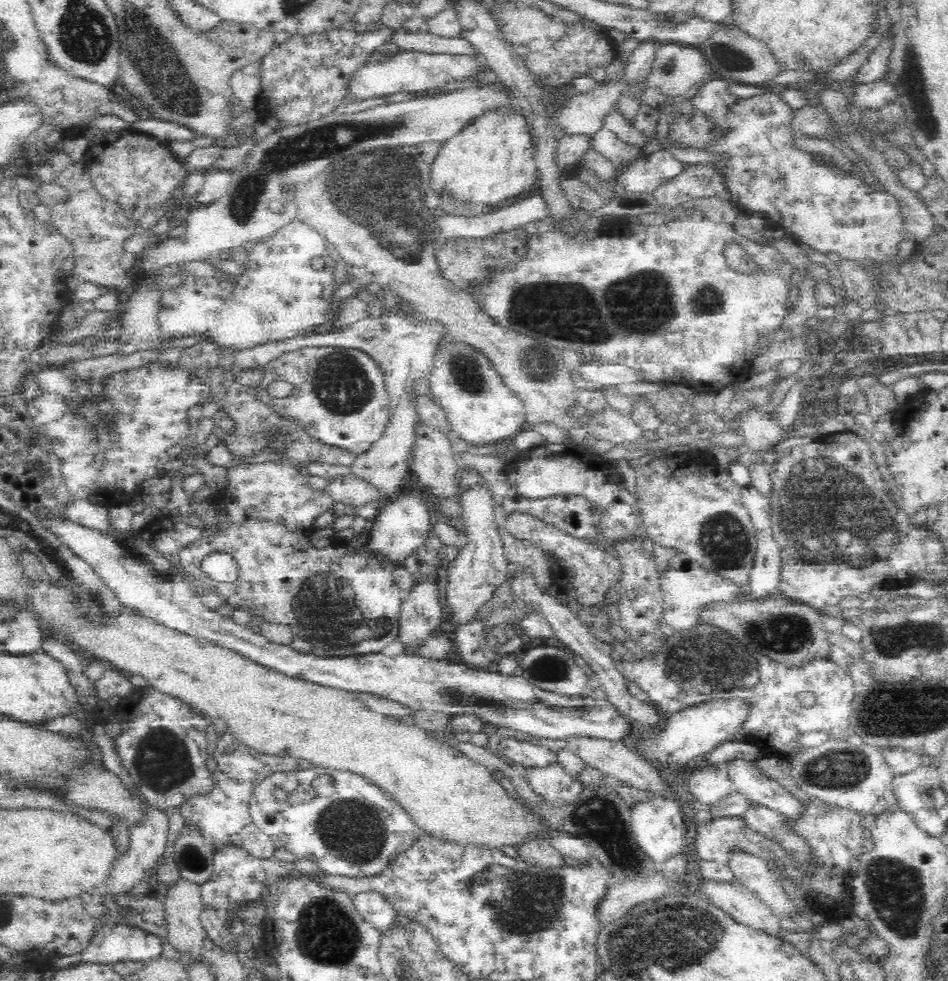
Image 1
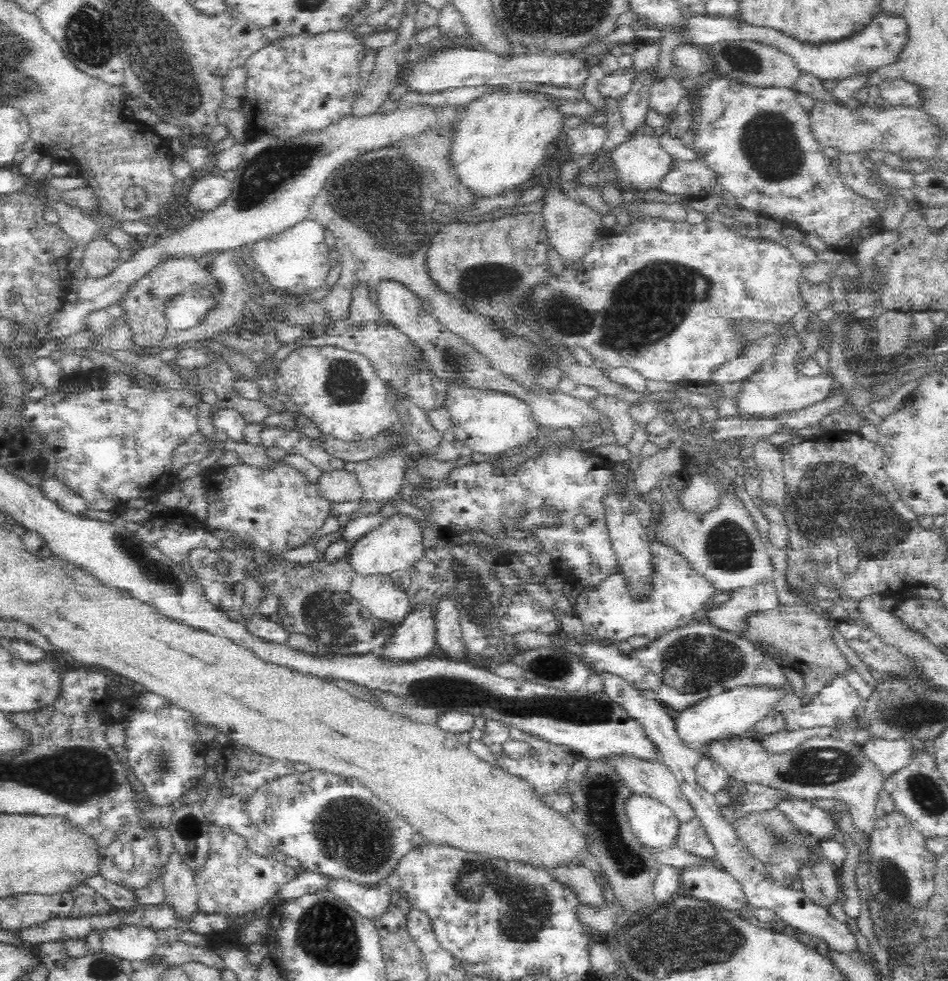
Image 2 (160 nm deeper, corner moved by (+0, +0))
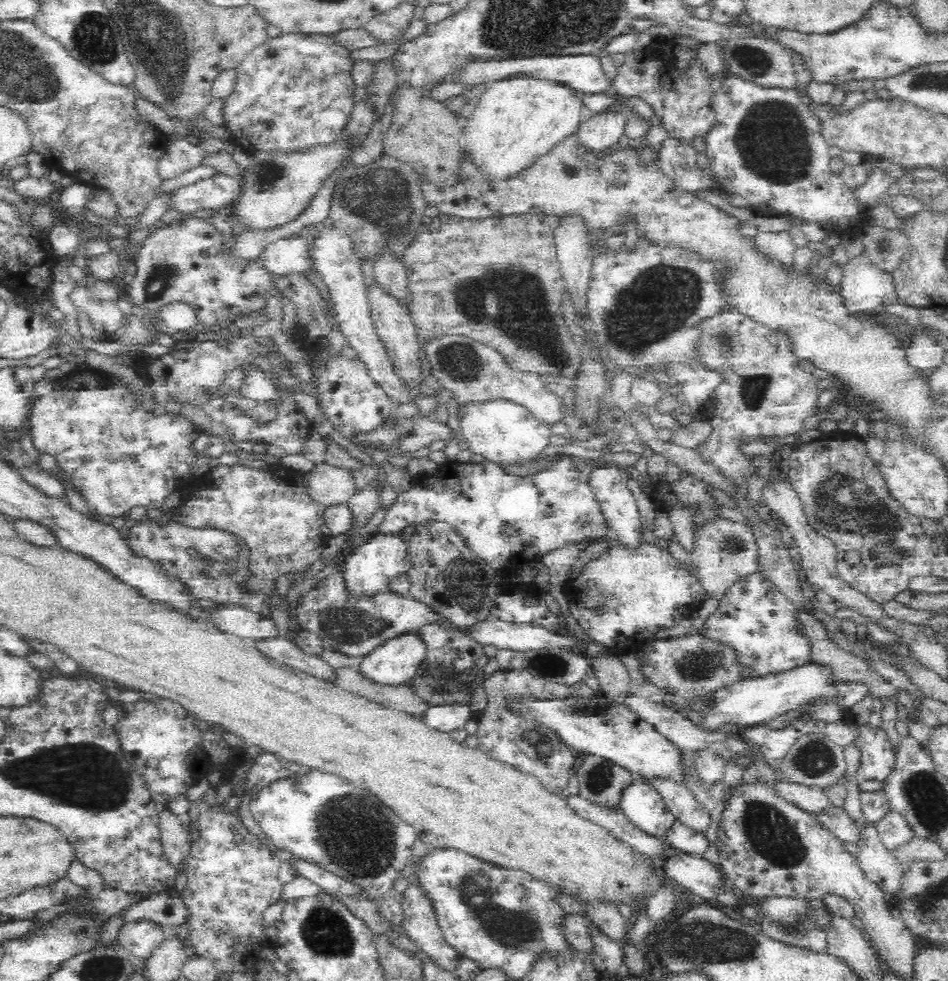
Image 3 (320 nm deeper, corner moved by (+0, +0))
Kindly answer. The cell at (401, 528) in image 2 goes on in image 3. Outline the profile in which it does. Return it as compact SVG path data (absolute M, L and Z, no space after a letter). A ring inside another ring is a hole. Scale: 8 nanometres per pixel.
M378 533L366 544L353 548L344 562L344 579L346 587L354 595L374 595L378 591L388 590L390 581L399 574L412 568L412 557L408 542L395 533Z

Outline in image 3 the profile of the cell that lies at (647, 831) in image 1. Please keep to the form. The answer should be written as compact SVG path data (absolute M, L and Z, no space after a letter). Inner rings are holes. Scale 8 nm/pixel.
M634 779L632 784L622 792L619 808L634 827L646 833L648 837L666 841L668 832L673 828L675 816L667 809L662 797L641 780Z

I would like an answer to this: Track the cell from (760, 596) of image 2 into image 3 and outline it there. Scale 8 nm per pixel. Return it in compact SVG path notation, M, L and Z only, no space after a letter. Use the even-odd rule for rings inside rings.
M760 574L746 576L735 587L728 588L728 592L719 600L718 608L712 612L704 624L704 633L713 640L728 644L738 652L742 663L752 669L750 676L766 676L777 672L784 672L804 666L808 663L810 645L793 629L795 605L784 596L782 591L768 578Z

